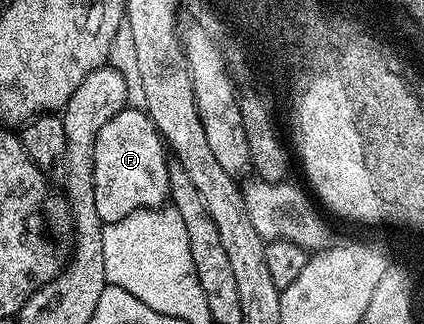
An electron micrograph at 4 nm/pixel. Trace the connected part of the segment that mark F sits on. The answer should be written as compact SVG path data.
M125 109L101 125L93 149L93 201L97 201L97 217L106 225L146 207L162 208L171 194L168 162L168 148L146 110Z

